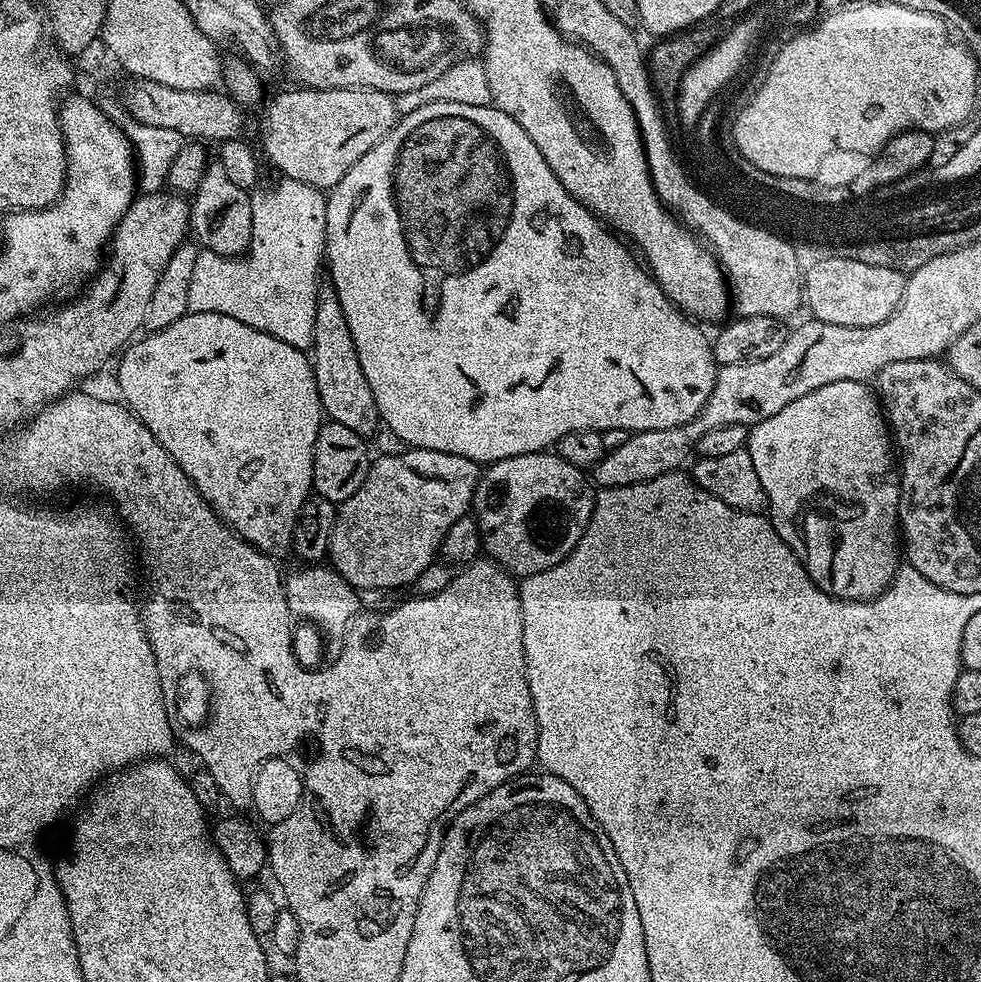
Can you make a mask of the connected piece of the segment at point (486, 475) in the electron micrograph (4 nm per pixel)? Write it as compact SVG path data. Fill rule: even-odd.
M545 450L518 454L514 458L499 460L487 465L480 473L480 481L472 499L471 511L480 527L482 548L491 559L513 577L523 578L530 574L545 572L550 566L558 566L578 546L582 534L592 517L596 505L596 492L591 479L555 451Z

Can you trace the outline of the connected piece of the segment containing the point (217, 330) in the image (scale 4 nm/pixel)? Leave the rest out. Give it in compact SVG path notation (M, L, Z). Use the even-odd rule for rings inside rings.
M189 312L178 322L129 343L119 353L119 360L116 384L124 395L123 403L158 438L166 454L182 466L205 502L260 552L286 552L290 530L312 492L314 442L322 423L311 359L301 349L254 330L238 318Z

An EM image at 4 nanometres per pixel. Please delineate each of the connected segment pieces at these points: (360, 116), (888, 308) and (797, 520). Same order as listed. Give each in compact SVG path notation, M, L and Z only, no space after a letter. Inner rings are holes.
M292 86L289 92L280 92L263 105L264 117L260 120L260 144L263 157L280 171L281 177L306 182L321 190L331 190L382 138L396 125L398 113L395 99L387 92L369 88L305 88Z
M828 255L825 261L807 271L803 279L804 300L811 315L834 326L878 326L894 314L902 302L905 273L886 266L870 266L856 258Z
M859 380L830 382L830 386L818 386L818 390L810 390L810 394L802 394L802 398L790 402L790 406L785 406L783 410L778 410L778 414L770 414L770 418L751 425L746 445L746 451L750 454L750 462L754 462L754 471L758 474L758 482L762 482L768 495L766 512L772 521L774 530L778 530L782 542L786 542L786 546L790 546L790 550L794 550L794 554L799 556L813 582L823 592L837 596L840 600L873 600L874 597L882 595L887 588L892 587L896 569L902 564L902 540L898 535L900 477L897 465L894 463L894 444L890 439L890 428L886 423L884 410L877 393L868 387L867 383Z

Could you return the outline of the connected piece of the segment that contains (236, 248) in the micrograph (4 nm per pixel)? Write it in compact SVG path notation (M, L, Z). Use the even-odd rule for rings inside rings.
M218 162L209 163L190 200L190 228L207 251L242 256L252 237L252 198L249 189L237 186Z

